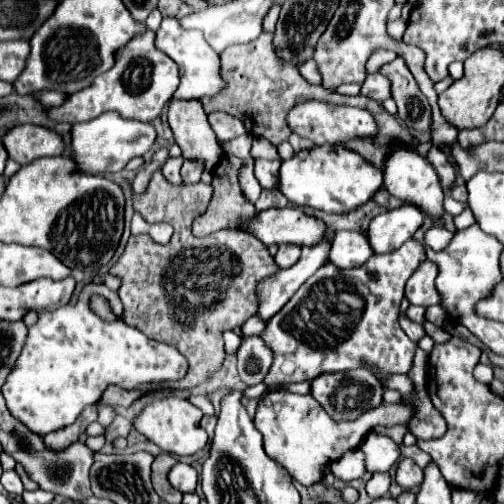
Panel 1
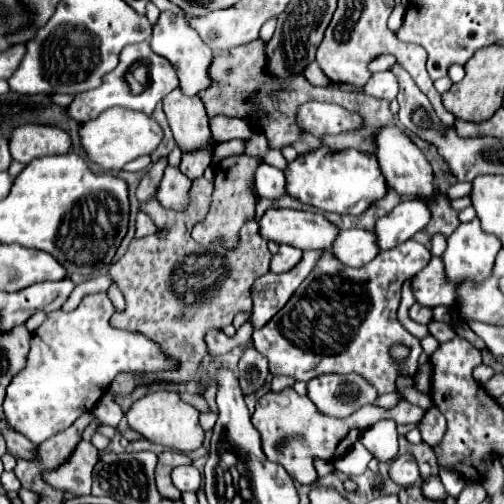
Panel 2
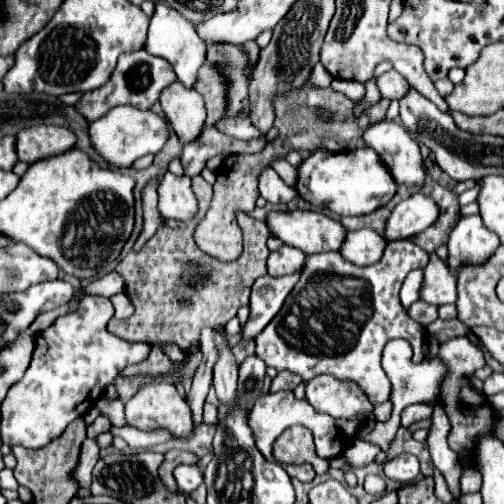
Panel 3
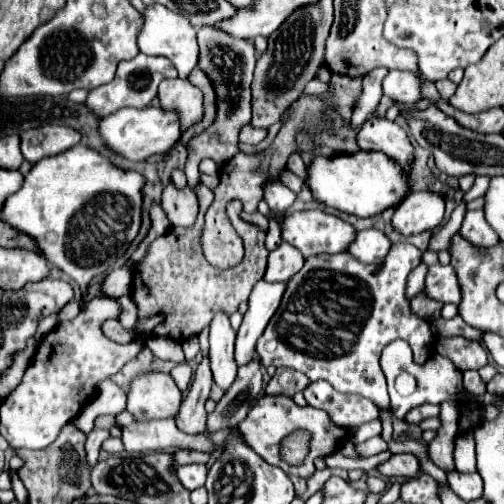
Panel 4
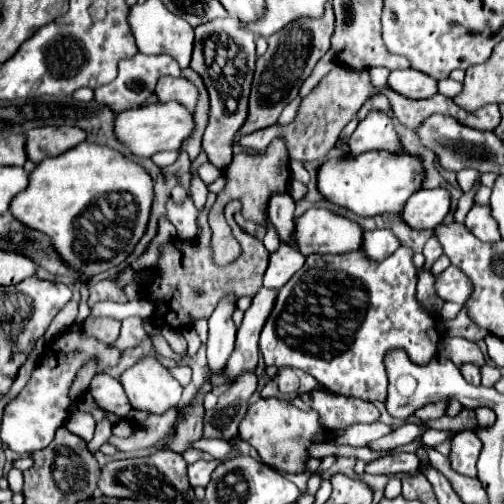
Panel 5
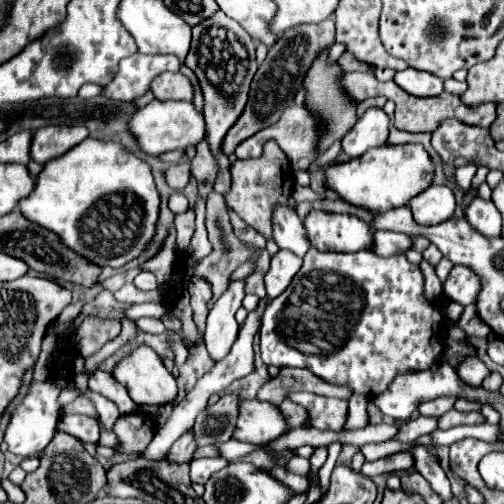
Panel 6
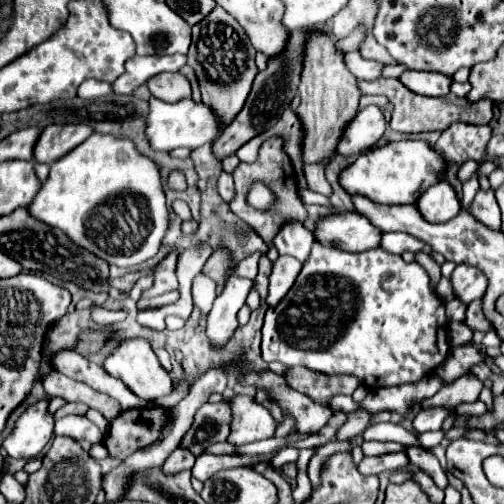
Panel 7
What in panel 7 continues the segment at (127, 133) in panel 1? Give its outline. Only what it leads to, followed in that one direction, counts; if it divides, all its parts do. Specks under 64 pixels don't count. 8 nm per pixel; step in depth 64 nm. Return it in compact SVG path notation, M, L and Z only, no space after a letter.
M151 96L148 102L150 114L148 114L146 138L150 140L150 146L154 150L170 152L180 146L194 150L194 148L218 138L218 134L224 132L224 128L226 128L226 124L216 118L212 108L208 108L204 102L194 102L192 98L184 98L180 102L168 104L168 102L162 102L162 100Z

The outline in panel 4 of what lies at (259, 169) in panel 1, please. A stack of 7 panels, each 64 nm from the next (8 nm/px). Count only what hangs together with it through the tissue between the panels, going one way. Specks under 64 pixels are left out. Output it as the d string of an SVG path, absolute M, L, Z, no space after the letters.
M268 182L264 186L264 200L270 206L270 210L276 214L276 220L282 220L286 216L286 210L296 200L296 194L280 182Z

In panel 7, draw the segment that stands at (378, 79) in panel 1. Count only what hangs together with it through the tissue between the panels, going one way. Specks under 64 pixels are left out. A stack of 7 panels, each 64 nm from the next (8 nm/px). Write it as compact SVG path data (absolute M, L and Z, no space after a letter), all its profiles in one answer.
M406 70L400 76L400 82L410 88L416 94L422 96L446 96L450 94L450 76L442 76L440 72L416 72L416 70Z

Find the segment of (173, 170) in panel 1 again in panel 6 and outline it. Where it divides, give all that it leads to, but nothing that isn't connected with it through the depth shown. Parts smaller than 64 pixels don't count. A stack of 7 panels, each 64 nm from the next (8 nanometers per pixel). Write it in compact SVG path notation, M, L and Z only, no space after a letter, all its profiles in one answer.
M189 208L185 213L175 215L174 224L177 231L176 242L182 250L186 250L195 231L194 210Z

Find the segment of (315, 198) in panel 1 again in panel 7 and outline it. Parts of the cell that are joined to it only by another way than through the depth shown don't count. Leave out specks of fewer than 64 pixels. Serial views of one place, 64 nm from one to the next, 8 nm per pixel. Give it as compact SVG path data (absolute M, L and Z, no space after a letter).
M426 140L392 142L358 156L358 160L342 170L340 184L346 192L370 196L378 204L416 204L424 190L440 182L446 172L446 160Z

